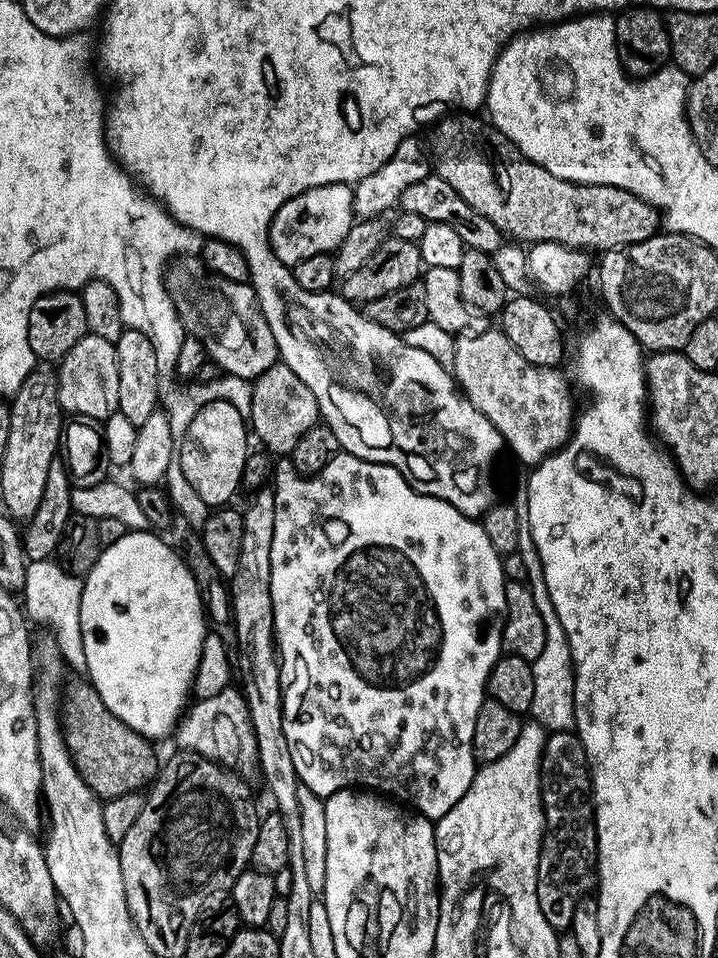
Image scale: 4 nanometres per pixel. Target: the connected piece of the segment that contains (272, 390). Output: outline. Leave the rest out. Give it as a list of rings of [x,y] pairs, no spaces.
[[[277,362],[256,377],[252,384],[250,428],[255,439],[257,436],[269,448],[264,447],[269,453],[292,453],[294,446],[298,446],[298,438],[302,438],[302,434],[306,434],[306,430],[314,427],[320,419],[320,407],[314,394],[310,394],[310,386],[306,386],[290,366]]]

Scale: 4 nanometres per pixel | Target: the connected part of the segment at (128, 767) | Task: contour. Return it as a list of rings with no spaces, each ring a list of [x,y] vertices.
[[[69,679],[62,688],[60,726],[64,730],[64,741],[70,758],[74,762],[78,774],[82,774],[82,782],[86,782],[86,786],[90,786],[90,790],[95,796],[104,800],[118,798],[118,794],[147,789],[156,779],[162,767],[161,757],[156,757],[156,752],[152,749],[155,748],[153,741],[130,730],[130,726],[126,726],[126,722],[122,722],[117,716],[110,714],[106,702],[102,702],[98,690],[87,679],[71,680]]]

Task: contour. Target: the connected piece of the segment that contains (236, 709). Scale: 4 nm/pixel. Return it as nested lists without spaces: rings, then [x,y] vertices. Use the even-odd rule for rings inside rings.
[[[229,686],[222,694],[214,694],[214,698],[196,700],[185,711],[174,732],[175,747],[185,752],[197,752],[208,760],[229,768],[245,778],[257,775],[260,758],[258,742],[254,734],[254,726],[250,722],[250,710],[239,687]]]

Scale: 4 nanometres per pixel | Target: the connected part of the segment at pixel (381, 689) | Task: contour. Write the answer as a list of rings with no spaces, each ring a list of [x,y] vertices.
[[[341,451],[340,455],[335,456],[322,471],[317,472],[314,476],[306,476],[296,471],[291,459],[280,458],[277,460],[280,461],[274,464],[276,481],[272,485],[270,484],[270,491],[274,498],[274,542],[270,542],[270,602],[272,603],[272,613],[274,614],[276,650],[280,658],[280,689],[284,691],[282,694],[282,730],[286,734],[286,746],[290,746],[290,758],[294,758],[296,778],[303,787],[309,788],[314,795],[321,798],[326,798],[335,792],[341,792],[343,788],[355,789],[359,786],[364,790],[375,790],[377,793],[387,794],[397,801],[409,800],[413,804],[409,805],[419,815],[433,822],[441,820],[460,801],[462,794],[466,794],[466,790],[470,790],[472,780],[476,777],[478,761],[476,755],[472,753],[474,722],[478,718],[478,710],[486,698],[490,670],[502,655],[502,641],[504,638],[504,611],[506,610],[506,590],[504,586],[506,577],[501,553],[496,552],[494,546],[490,546],[490,538],[486,538],[483,523],[477,522],[471,516],[462,515],[457,508],[442,502],[438,498],[415,492],[409,486],[408,479],[390,466],[366,462],[362,458],[351,456],[350,453]]]

